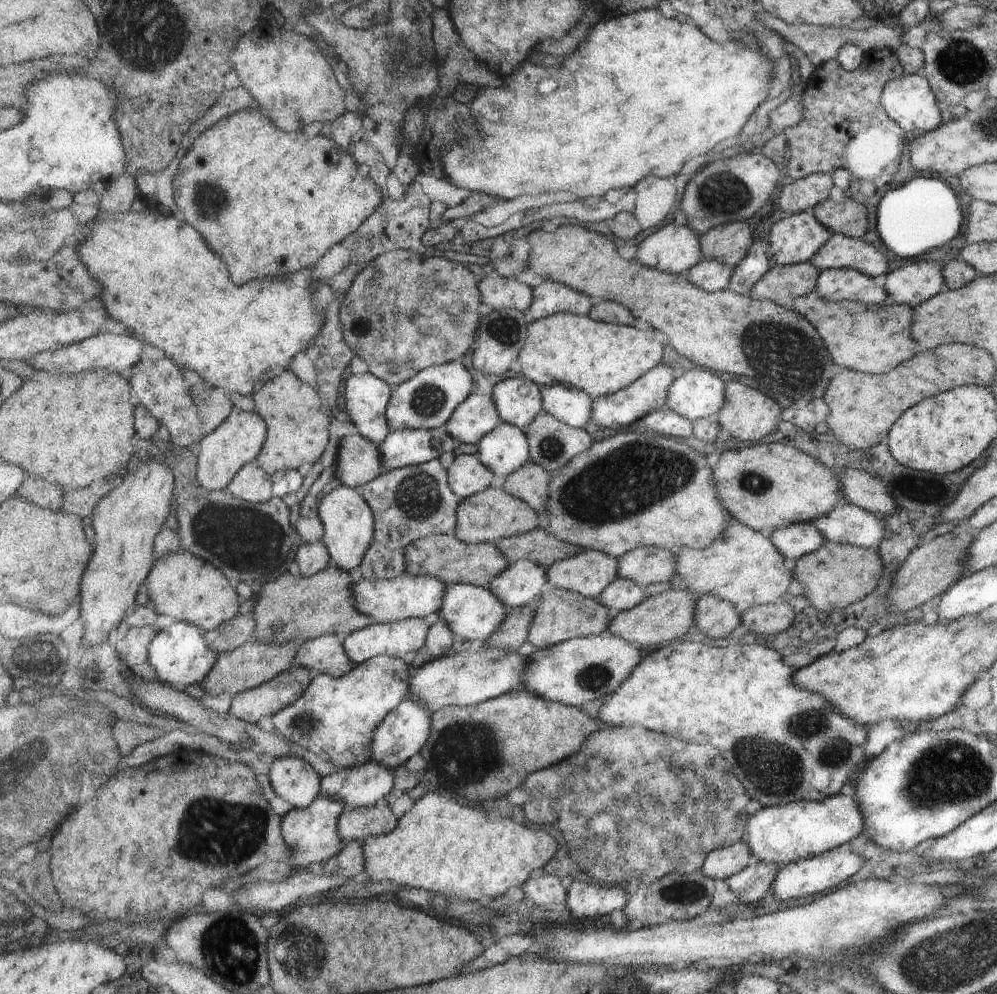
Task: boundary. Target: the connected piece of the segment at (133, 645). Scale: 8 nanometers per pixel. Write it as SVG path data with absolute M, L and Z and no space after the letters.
M157 626L131 627L121 642L115 645L120 658L134 669L148 662L148 648L161 628Z

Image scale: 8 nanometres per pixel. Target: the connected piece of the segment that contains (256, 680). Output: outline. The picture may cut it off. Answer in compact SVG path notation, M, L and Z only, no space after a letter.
M330 564L325 570L310 577L291 574L281 575L275 580L266 582L261 586L260 594L253 606L256 629L251 641L241 648L221 653L216 666L200 684L210 697L217 697L223 693L233 696L257 688L263 683L279 675L289 672L295 666L295 658L299 644L307 640L315 640L323 635L350 635L376 622L370 616L363 614L352 600L352 576L345 569Z

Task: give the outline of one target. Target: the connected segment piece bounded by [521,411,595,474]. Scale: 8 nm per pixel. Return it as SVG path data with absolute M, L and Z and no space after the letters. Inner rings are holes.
M545 411L521 430L528 436L531 461L540 464L551 474L567 466L577 455L587 452L595 443L594 438L584 428L571 426Z

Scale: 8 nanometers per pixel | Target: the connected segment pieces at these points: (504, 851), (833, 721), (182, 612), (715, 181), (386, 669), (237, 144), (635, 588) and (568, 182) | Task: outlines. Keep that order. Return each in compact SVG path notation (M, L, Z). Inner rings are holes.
M429 792L423 795L419 800L415 802L413 807L405 814L400 815L400 821L398 822L397 829L389 834L370 837L363 845L365 852L365 863L367 864L366 873L367 880L369 882L393 882L395 885L403 886L404 888L422 888L429 890L429 892L435 892L435 894L443 894L447 896L447 902L455 901L472 901L473 903L479 902L481 898L489 896L489 898L497 898L500 896L504 898L505 893L509 892L509 888L517 888L517 885L521 884L521 889L524 894L524 900L537 907L537 911L551 910L556 904L563 904L568 898L568 889L563 886L563 880L555 874L546 874L543 869L546 865L556 856L559 850L559 844L555 840L553 834L549 834L547 827L542 826L540 828L530 828L530 826L523 826L523 824L514 822L511 816L501 817L499 816L495 822L489 822L485 812L483 810L475 810L471 808L473 804L461 800L451 800L451 798L441 798L441 794L435 792Z
M752 641L745 645L734 644L733 642L729 646L722 648L708 646L701 642L666 644L643 658L639 666L628 676L628 679L621 683L613 694L602 700L602 707L598 712L597 718L603 720L606 724L611 724L611 726L627 726L627 724L635 726L635 724L641 724L641 726L645 726L649 730L659 730L659 732L665 732L665 734L671 734L671 736L679 736L681 740L687 742L699 742L699 744L709 744L713 748L721 748L721 752L725 752L725 760L729 760L733 774L748 789L749 798L757 800L761 807L782 805L796 800L822 801L827 797L837 795L839 790L841 790L841 786L843 786L843 782L857 768L857 764L861 764L863 761L867 762L863 752L866 727L856 725L854 721L841 716L837 709L826 703L819 695L810 693L805 689L795 688L792 685L793 670L783 664L782 658L783 653L778 653L765 646L756 645ZM655 714L659 714L661 720L655 720Z
M187 550L156 558L145 585L149 601L154 602L158 614L166 614L179 622L197 625L205 631L214 631L239 614L239 596L228 576L210 562Z
M743 152L734 157L715 160L690 178L680 204L681 211L689 219L689 226L699 234L725 223L743 222L769 202L769 195L775 188L778 172L771 159L762 154Z
M379 655L355 668L348 675L334 677L325 673L314 673L311 684L307 686L298 699L283 710L272 715L276 730L290 742L299 744L324 761L333 765L360 767L369 763L372 758L372 740L375 730L384 722L385 717L395 711L405 699L410 696L409 661L393 658L389 655Z
M260 110L238 112L220 120L199 135L193 146L186 151L174 178L174 195L181 217L189 224L193 224L193 228L197 228L205 236L205 240L209 240L209 248L223 256L223 260L229 264L229 270L233 272L233 282L241 286L251 280L265 278L269 274L287 276L303 269L315 268L333 247L341 245L343 240L357 232L357 229L361 228L361 225L383 204L380 186L369 176L359 176L356 160L353 160L353 157L333 139L321 133L313 138L306 138L301 130L285 132Z
M617 577L597 598L601 604L618 613L634 609L647 597L643 586L636 582Z
M657 9L633 11L626 15L608 19L596 19L592 22L589 36L575 49L573 54L563 57L563 68L541 68L539 64L525 62L505 78L505 88L483 88L481 94L471 102L471 114L477 118L477 126L473 124L459 124L463 134L461 144L454 144L442 154L442 163L448 181L460 189L469 189L474 193L487 193L503 199L519 198L519 196L537 196L537 194L568 192L577 195L581 200L602 199L609 190L629 190L635 188L647 176L677 176L689 158L697 154L709 152L715 144L733 138L739 134L741 126L745 124L751 108L755 108L768 95L771 86L770 74L772 61L764 57L750 40L738 37L723 43L713 42L707 38L701 29L685 19L675 17L671 19L661 16ZM547 78L555 80L555 90L547 94L543 86L547 86Z

